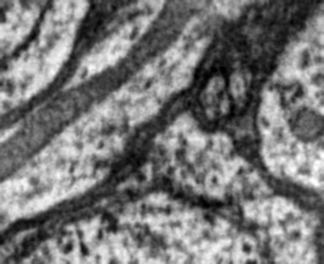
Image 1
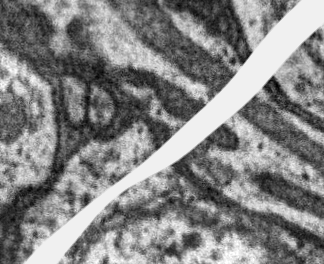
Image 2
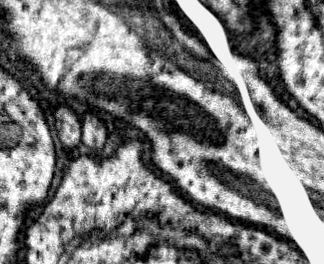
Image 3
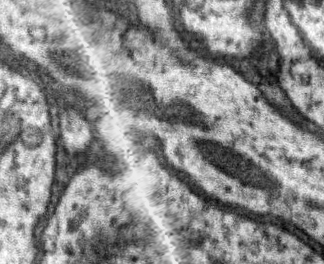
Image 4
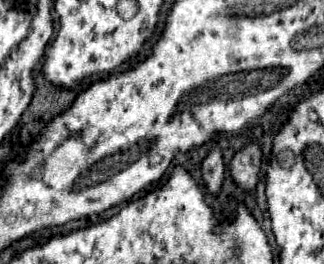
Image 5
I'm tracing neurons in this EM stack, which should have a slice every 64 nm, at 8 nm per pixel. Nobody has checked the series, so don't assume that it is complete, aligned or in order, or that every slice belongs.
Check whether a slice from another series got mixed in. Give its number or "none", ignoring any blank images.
none

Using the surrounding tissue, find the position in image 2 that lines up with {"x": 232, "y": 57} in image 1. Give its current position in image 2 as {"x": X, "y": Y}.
{"x": 83, "y": 50}

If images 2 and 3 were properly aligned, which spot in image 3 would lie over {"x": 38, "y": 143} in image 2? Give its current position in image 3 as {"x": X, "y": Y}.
{"x": 39, "y": 150}

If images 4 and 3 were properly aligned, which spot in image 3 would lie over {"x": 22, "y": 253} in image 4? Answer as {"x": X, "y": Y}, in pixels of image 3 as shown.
{"x": 12, "y": 250}

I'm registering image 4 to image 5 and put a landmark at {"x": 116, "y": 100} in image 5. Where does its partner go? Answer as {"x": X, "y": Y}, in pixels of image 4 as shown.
{"x": 203, "y": 85}

